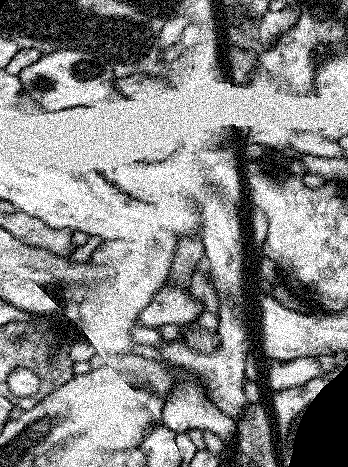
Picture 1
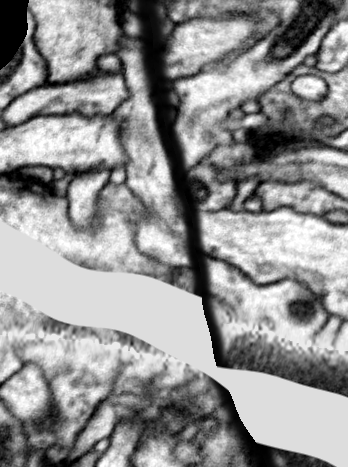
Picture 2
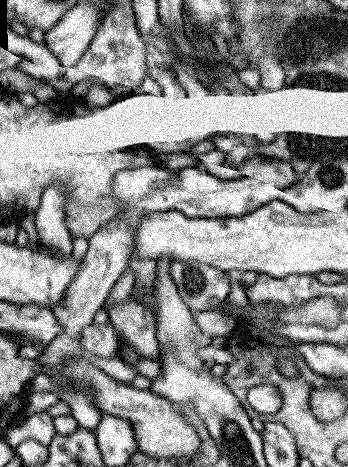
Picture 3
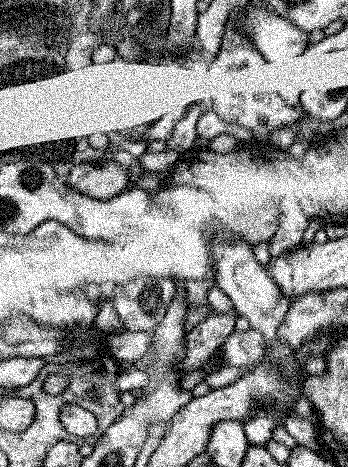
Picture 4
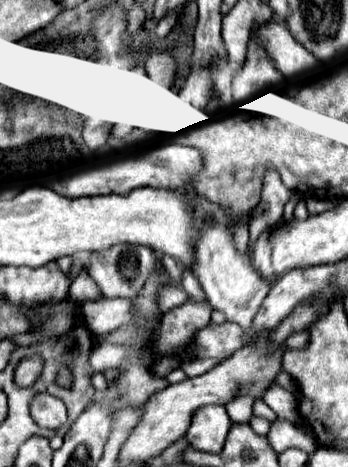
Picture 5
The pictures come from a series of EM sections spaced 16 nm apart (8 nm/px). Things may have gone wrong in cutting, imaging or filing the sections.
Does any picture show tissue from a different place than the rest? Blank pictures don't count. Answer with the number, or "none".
none

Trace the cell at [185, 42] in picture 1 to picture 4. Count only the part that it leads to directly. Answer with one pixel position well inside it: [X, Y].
[105, 53]

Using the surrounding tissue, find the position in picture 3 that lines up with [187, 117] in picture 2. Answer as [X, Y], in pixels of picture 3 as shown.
[168, 352]

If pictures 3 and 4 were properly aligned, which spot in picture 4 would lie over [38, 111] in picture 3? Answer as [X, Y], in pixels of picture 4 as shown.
[288, 160]

